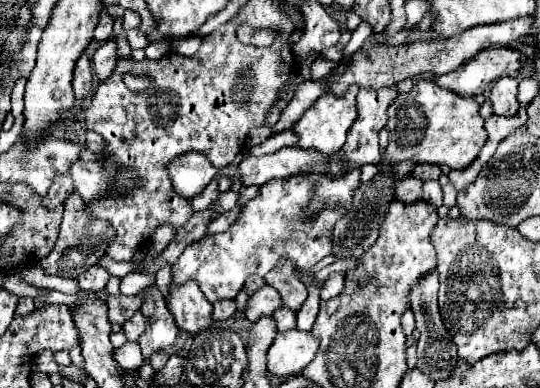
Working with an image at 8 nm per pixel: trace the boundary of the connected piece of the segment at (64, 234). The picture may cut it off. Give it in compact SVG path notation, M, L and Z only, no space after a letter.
M78 193L68 195L66 203L64 203L64 217L62 217L62 225L60 225L60 235L56 239L54 249L40 259L40 267L44 269L46 275L58 275L58 277L78 277L82 275L88 267L96 265L98 257L104 253L108 241L114 237L114 231L110 227L110 223L106 221L98 221L98 219L90 219L84 211L84 203L82 197Z

